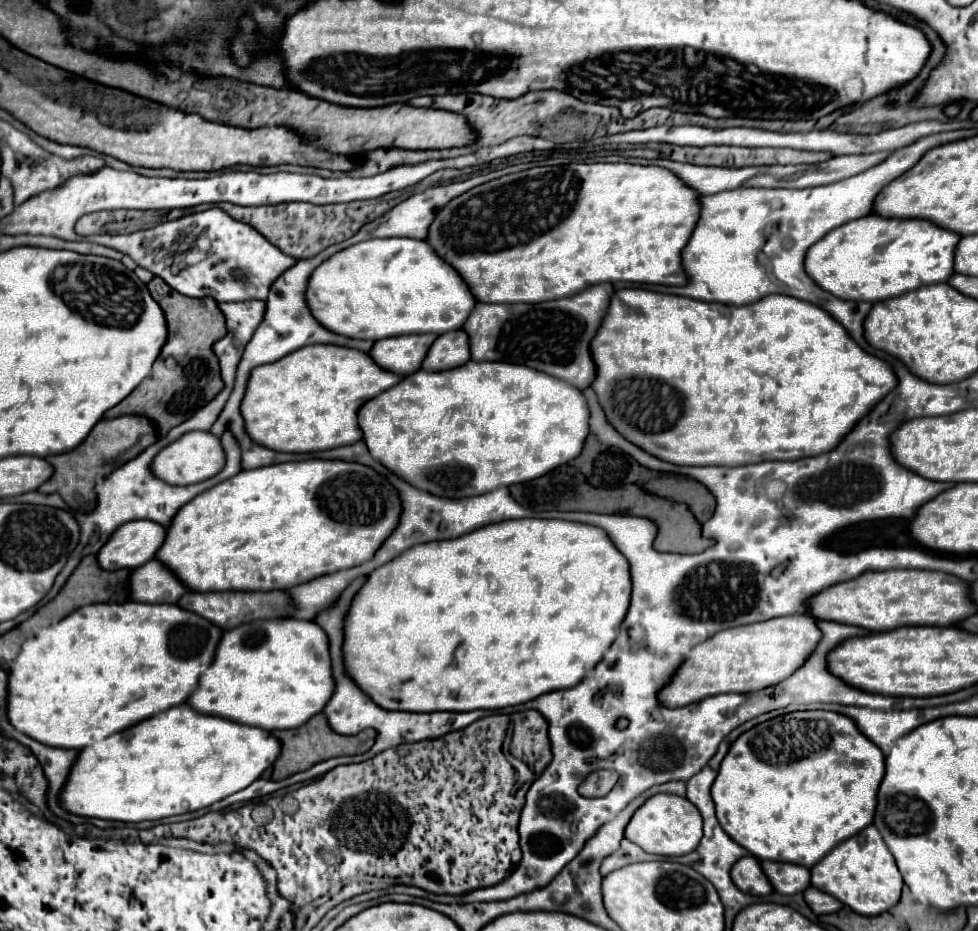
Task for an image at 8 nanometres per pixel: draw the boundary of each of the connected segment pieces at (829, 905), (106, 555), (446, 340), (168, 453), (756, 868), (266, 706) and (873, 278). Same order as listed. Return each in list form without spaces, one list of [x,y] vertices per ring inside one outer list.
[[[808,887],[804,891],[804,901],[808,903],[808,907],[814,911],[814,915],[826,915],[826,913],[836,913],[842,909],[842,903],[834,897],[830,897],[828,893],[818,891],[816,887]]]
[[[150,521],[126,523],[110,537],[106,547],[98,553],[98,563],[106,571],[136,569],[154,559],[166,539],[166,529]]]
[[[458,329],[458,331],[440,335],[432,343],[432,347],[422,363],[422,369],[424,371],[444,371],[444,369],[458,367],[466,361],[470,361],[470,339],[468,339],[466,331]]]
[[[194,431],[194,433],[182,435],[178,441],[164,447],[154,457],[152,469],[154,469],[154,475],[166,483],[192,485],[192,483],[200,483],[214,477],[216,473],[224,469],[224,465],[226,465],[226,453],[224,453],[222,441],[216,435],[210,435],[210,431]]]
[[[742,857],[734,863],[732,867],[732,881],[734,885],[744,891],[744,893],[750,893],[750,895],[758,895],[758,897],[764,897],[764,895],[770,895],[772,893],[772,887],[770,887],[770,881],[766,879],[762,867],[760,867],[760,861],[756,857]]]
[[[254,621],[224,631],[212,665],[202,673],[188,705],[268,731],[294,729],[322,713],[334,695],[334,677],[326,633],[314,621]]]
[[[870,213],[836,227],[806,253],[806,273],[826,291],[850,301],[884,301],[922,285],[942,283],[954,273],[954,251],[962,237],[928,219],[896,219]]]

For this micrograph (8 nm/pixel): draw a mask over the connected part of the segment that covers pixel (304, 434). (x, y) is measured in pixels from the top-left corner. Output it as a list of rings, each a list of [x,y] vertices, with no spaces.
[[[306,345],[274,363],[260,365],[252,371],[242,401],[242,417],[246,421],[246,431],[250,433],[250,437],[256,443],[270,447],[274,451],[312,453],[352,445],[362,439],[362,429],[358,425],[360,407],[368,399],[374,399],[382,391],[398,385],[402,379],[404,377],[378,367],[374,359],[360,349],[338,345]]]

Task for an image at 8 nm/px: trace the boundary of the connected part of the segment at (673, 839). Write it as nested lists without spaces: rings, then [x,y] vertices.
[[[660,793],[650,797],[630,819],[626,827],[626,839],[642,847],[646,853],[678,857],[690,853],[702,839],[702,817],[700,811],[688,803],[686,797]]]

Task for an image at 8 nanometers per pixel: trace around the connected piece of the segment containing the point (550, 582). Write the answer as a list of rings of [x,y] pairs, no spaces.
[[[518,519],[500,521],[456,539],[428,541],[424,545],[404,551],[390,563],[374,569],[352,601],[350,617],[344,625],[344,665],[358,687],[368,693],[382,709],[430,713],[430,711],[474,711],[474,709],[502,709],[536,699],[544,693],[568,689],[578,685],[602,659],[614,643],[618,629],[630,607],[630,569],[628,559],[610,543],[606,531],[586,523],[558,521],[558,519]]]

